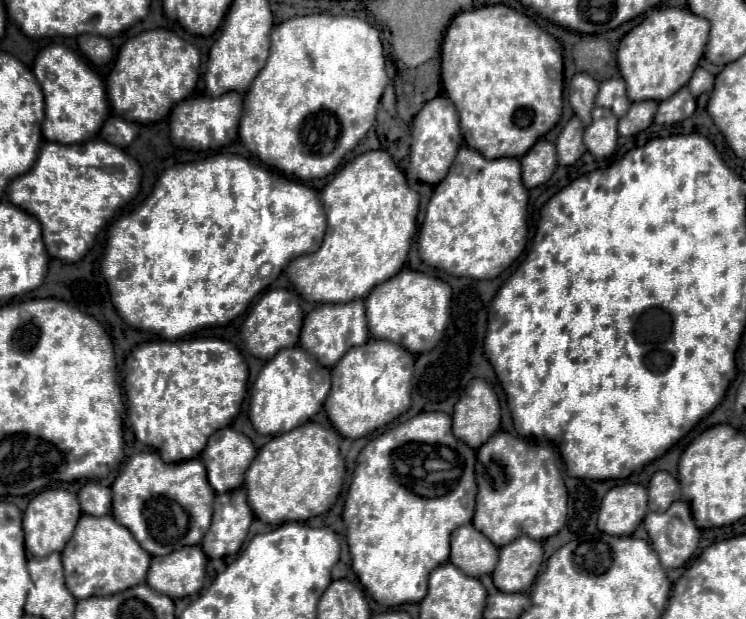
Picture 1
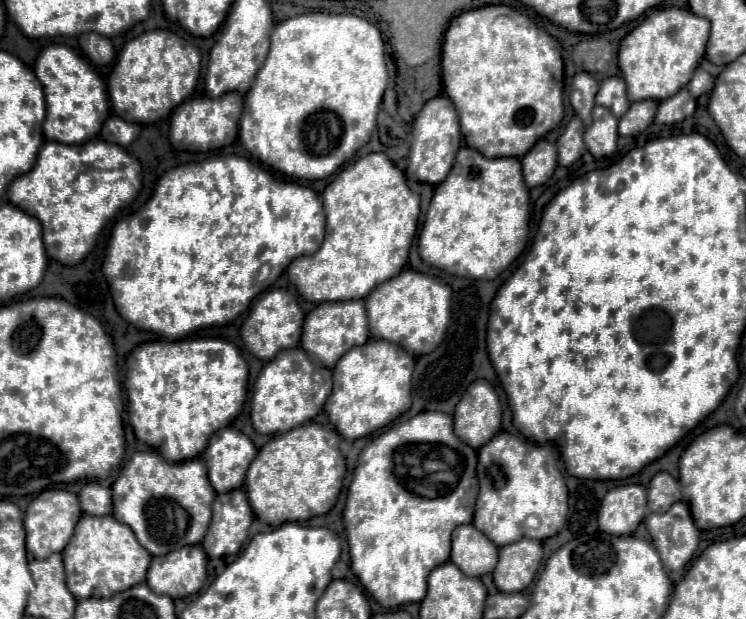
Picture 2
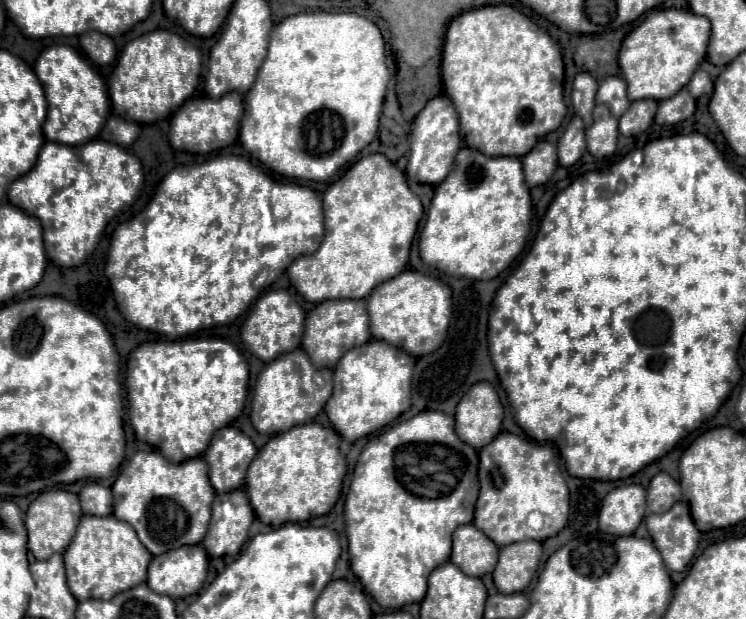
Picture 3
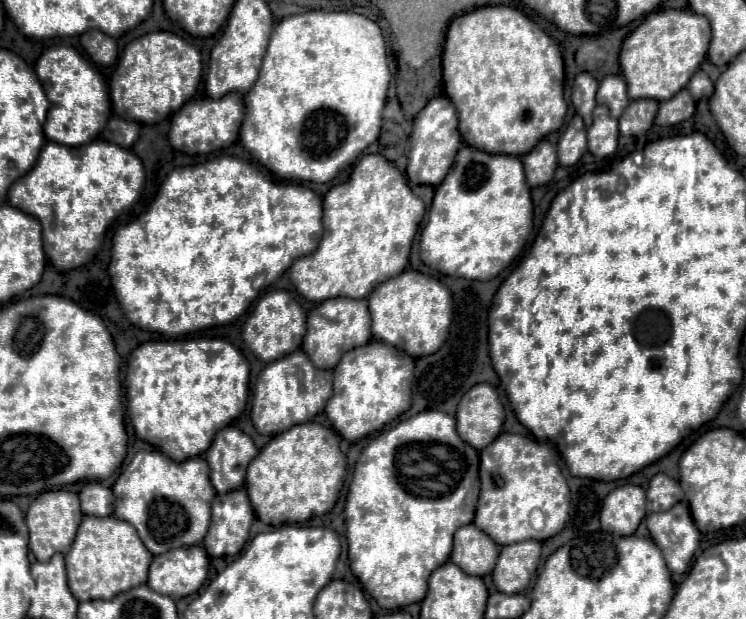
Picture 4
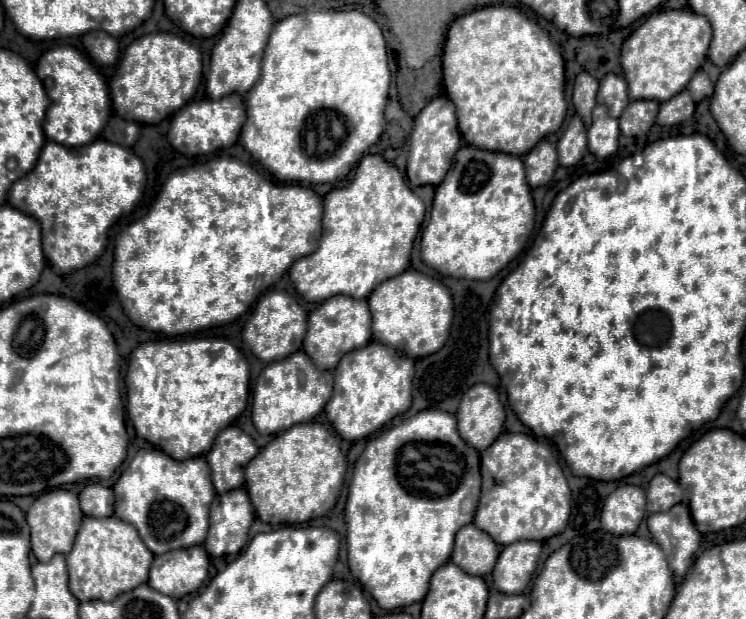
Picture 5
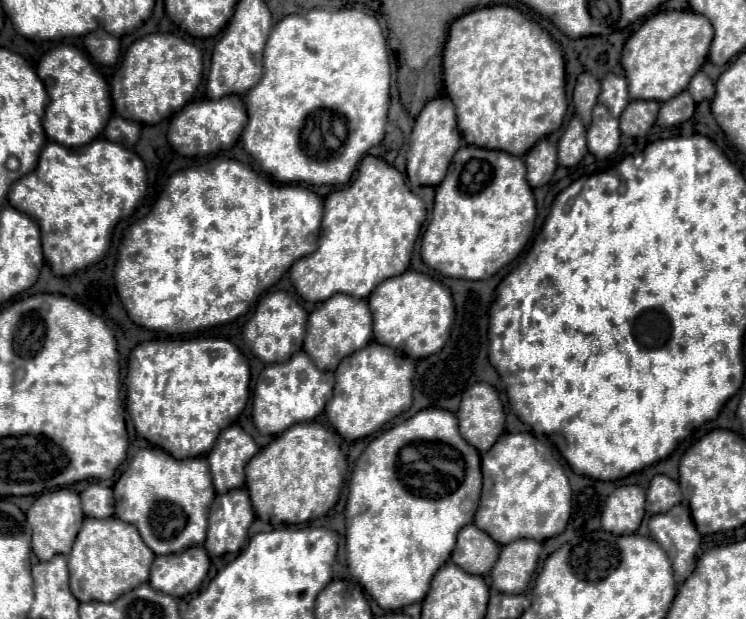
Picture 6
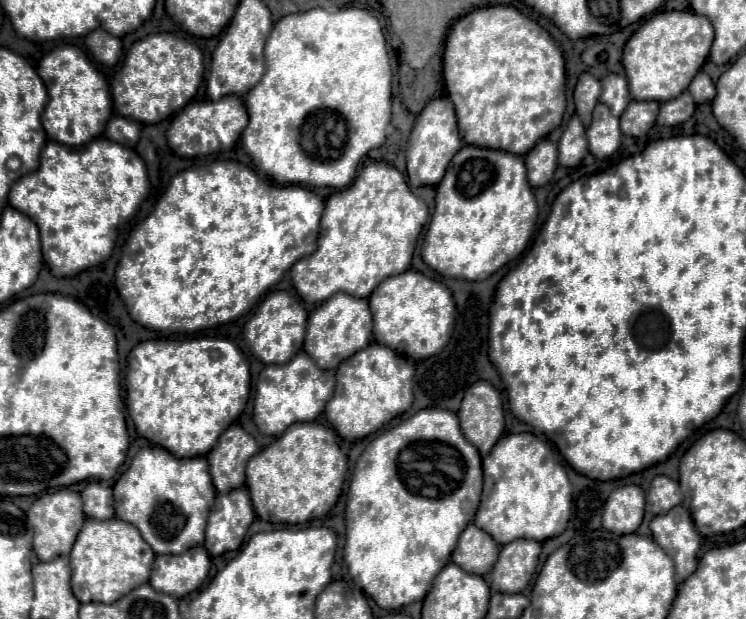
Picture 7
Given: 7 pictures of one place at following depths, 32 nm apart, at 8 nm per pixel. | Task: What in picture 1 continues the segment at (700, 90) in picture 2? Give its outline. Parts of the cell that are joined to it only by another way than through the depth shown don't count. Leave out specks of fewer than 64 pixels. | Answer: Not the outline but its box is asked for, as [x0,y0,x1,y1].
[688,68,714,96]

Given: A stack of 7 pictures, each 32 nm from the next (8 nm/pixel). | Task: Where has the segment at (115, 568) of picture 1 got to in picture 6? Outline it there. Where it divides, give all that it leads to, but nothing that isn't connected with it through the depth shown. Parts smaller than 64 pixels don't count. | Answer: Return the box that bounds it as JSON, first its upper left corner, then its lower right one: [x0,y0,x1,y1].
[68,516,154,602]

